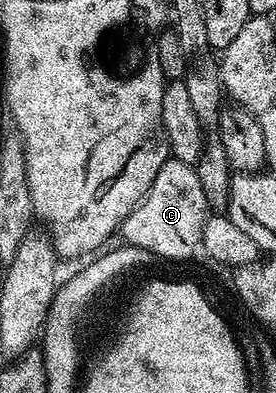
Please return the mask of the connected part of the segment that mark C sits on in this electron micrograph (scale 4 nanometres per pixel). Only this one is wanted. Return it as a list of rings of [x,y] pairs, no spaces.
[[[168,158],[157,170],[153,186],[141,203],[125,218],[121,236],[126,243],[145,250],[163,260],[187,260],[200,251],[203,242],[203,227],[209,215],[209,205],[201,180],[192,165],[174,158]]]

